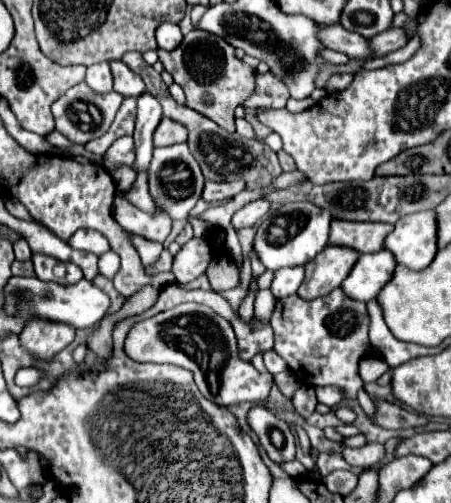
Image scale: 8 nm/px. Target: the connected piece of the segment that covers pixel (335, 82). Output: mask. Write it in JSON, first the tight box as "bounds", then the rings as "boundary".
{"bounds":[326,73,353,94],"boundary":[[[343,73],[333,75],[326,83],[326,91],[328,94],[340,92],[346,89],[353,80],[353,74]]]}

